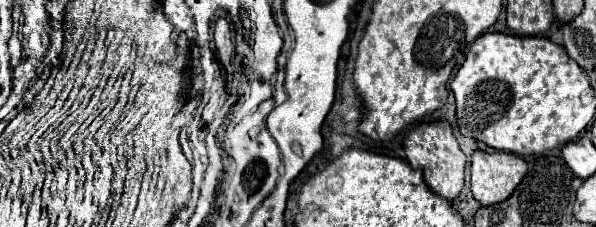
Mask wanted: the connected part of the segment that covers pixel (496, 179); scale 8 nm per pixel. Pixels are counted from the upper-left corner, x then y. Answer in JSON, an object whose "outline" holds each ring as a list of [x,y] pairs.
{"outline":[[[484,152],[472,154],[472,194],[482,206],[506,200],[526,174],[526,162],[510,152]]]}

